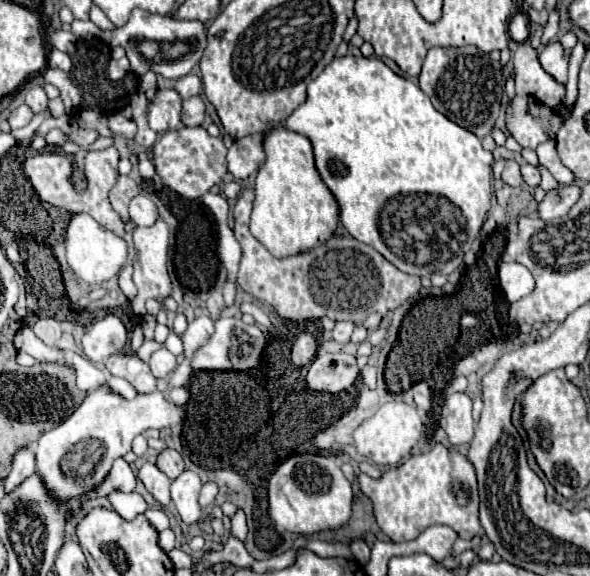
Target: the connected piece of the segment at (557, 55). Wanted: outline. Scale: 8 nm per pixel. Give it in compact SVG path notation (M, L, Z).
M549 42L539 54L541 68L561 84L567 82L567 60L569 58L565 56L563 46L559 42Z

